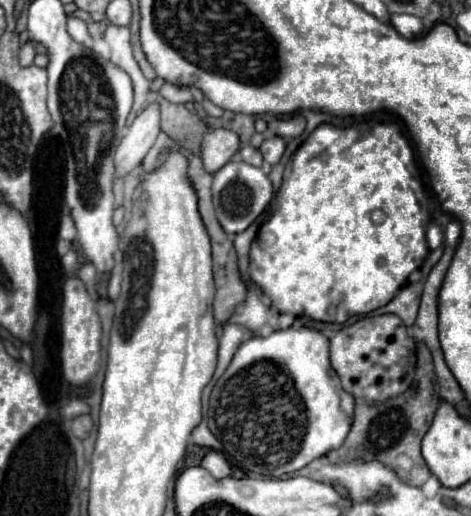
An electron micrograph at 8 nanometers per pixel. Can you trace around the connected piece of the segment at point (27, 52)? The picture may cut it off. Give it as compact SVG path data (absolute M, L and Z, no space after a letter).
M25 42L25 44L21 46L21 52L19 52L19 62L21 62L21 66L23 66L23 68L31 66L31 64L33 64L33 58L35 58L35 48L33 48L31 42Z

